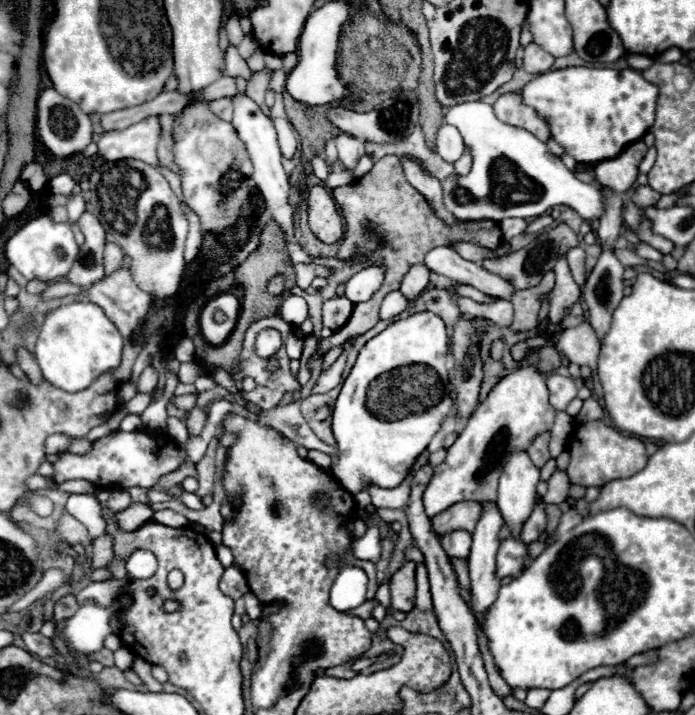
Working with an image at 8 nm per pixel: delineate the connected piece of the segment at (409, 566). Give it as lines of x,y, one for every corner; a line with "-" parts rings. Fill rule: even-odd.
406,562
390,580
392,608
410,612
414,608
416,594
416,562

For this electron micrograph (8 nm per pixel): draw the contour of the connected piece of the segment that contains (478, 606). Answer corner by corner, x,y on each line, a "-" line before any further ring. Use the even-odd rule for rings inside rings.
482,504
482,514
476,524
476,530
472,532
472,550
468,556
470,564
470,578
472,578
472,612
476,614
478,620
482,620
482,612
492,606
492,602
498,596
500,590
500,580
496,578
496,552
500,546
498,532
502,528
504,520
500,516
500,510
496,504

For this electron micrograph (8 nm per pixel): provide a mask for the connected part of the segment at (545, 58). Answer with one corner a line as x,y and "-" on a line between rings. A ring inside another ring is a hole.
528,44
524,48
524,56
522,56
522,68
530,74
544,74
552,68
554,64
554,56
544,52
544,48
540,48
538,44

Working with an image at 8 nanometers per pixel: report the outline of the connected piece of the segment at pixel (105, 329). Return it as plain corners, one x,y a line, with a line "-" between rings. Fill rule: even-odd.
72,302
46,312
38,332
34,356
50,384
66,392
78,392
88,388
102,372
108,372
120,364
122,346
122,334
98,304

